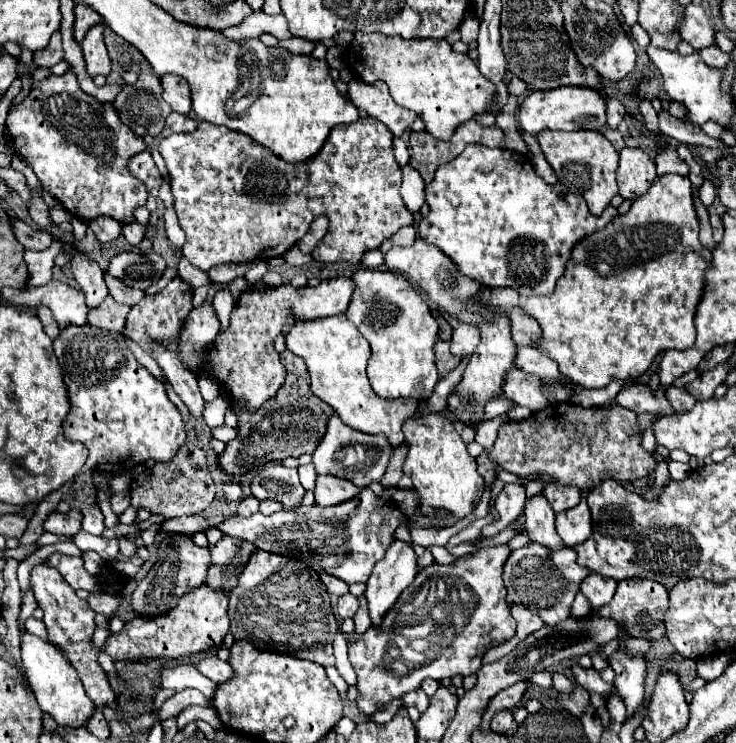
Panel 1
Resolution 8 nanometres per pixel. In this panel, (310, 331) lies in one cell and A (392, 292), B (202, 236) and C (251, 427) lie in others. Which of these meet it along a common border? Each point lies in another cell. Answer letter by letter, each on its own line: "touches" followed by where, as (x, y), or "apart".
A: touches (368, 362)
B: apart
C: touches (309, 381)

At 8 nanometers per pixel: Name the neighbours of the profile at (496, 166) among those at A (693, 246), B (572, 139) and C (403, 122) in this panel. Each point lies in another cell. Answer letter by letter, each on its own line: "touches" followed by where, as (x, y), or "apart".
A: touches (569, 260)
B: touches (583, 198)
C: apart

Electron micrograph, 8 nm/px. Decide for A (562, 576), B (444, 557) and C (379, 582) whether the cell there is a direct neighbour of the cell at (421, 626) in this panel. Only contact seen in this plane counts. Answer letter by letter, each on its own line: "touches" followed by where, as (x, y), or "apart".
A: touches (501, 575)
B: touches (446, 565)
C: touches (397, 600)

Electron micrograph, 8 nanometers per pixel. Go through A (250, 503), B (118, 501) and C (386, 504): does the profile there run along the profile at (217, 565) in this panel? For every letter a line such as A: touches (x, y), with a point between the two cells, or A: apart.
A: apart
B: apart
C: touches (242, 539)

